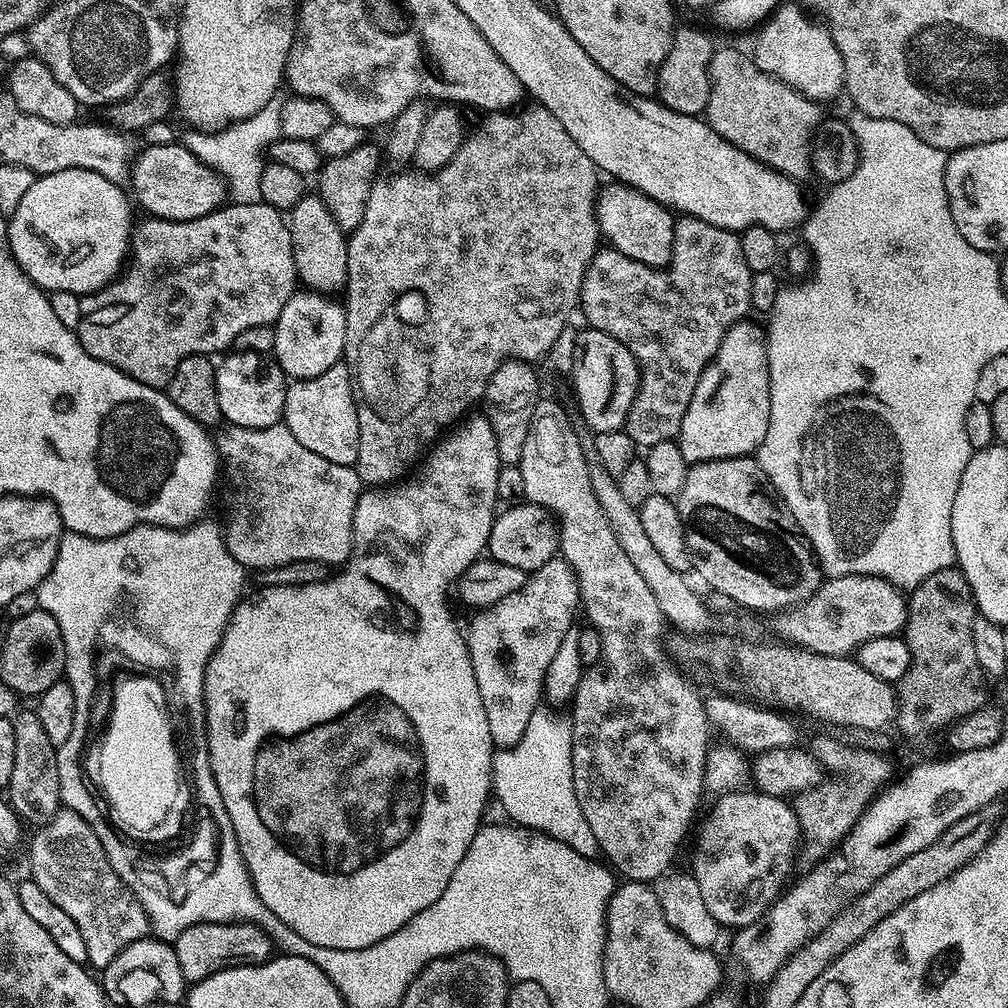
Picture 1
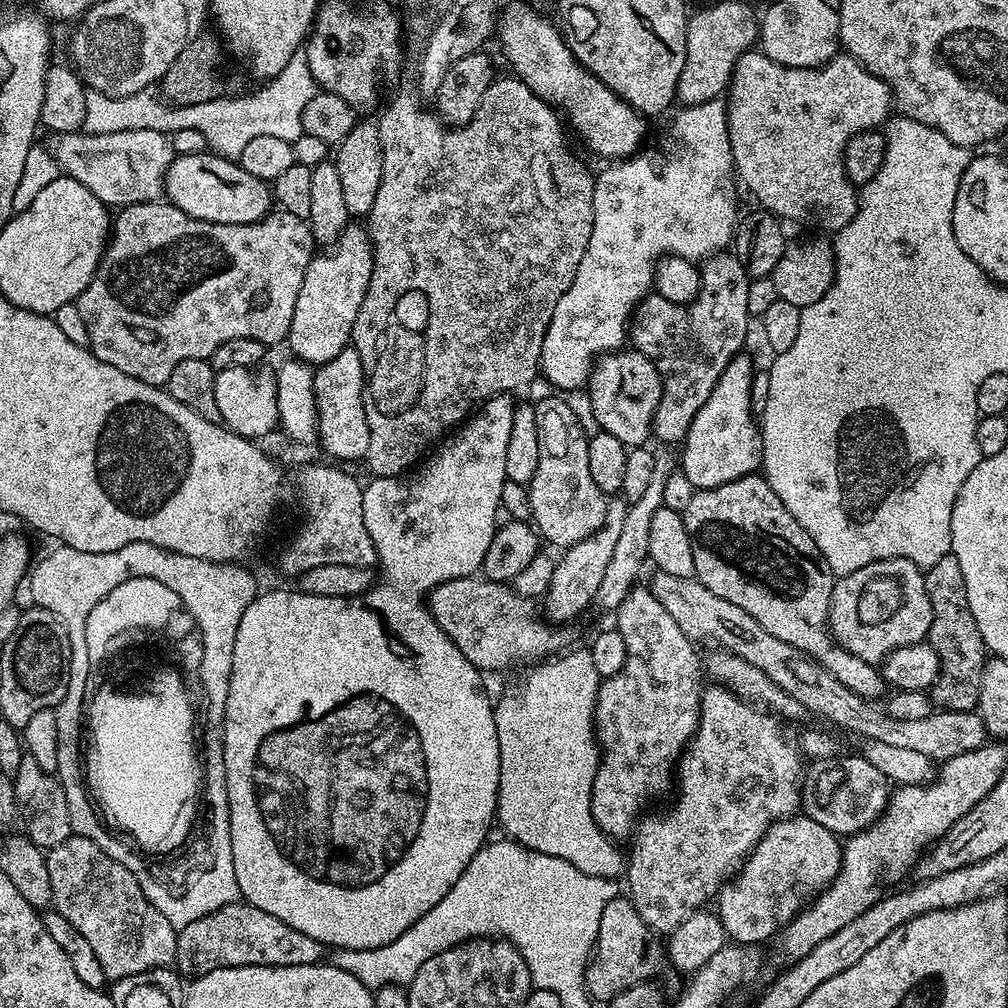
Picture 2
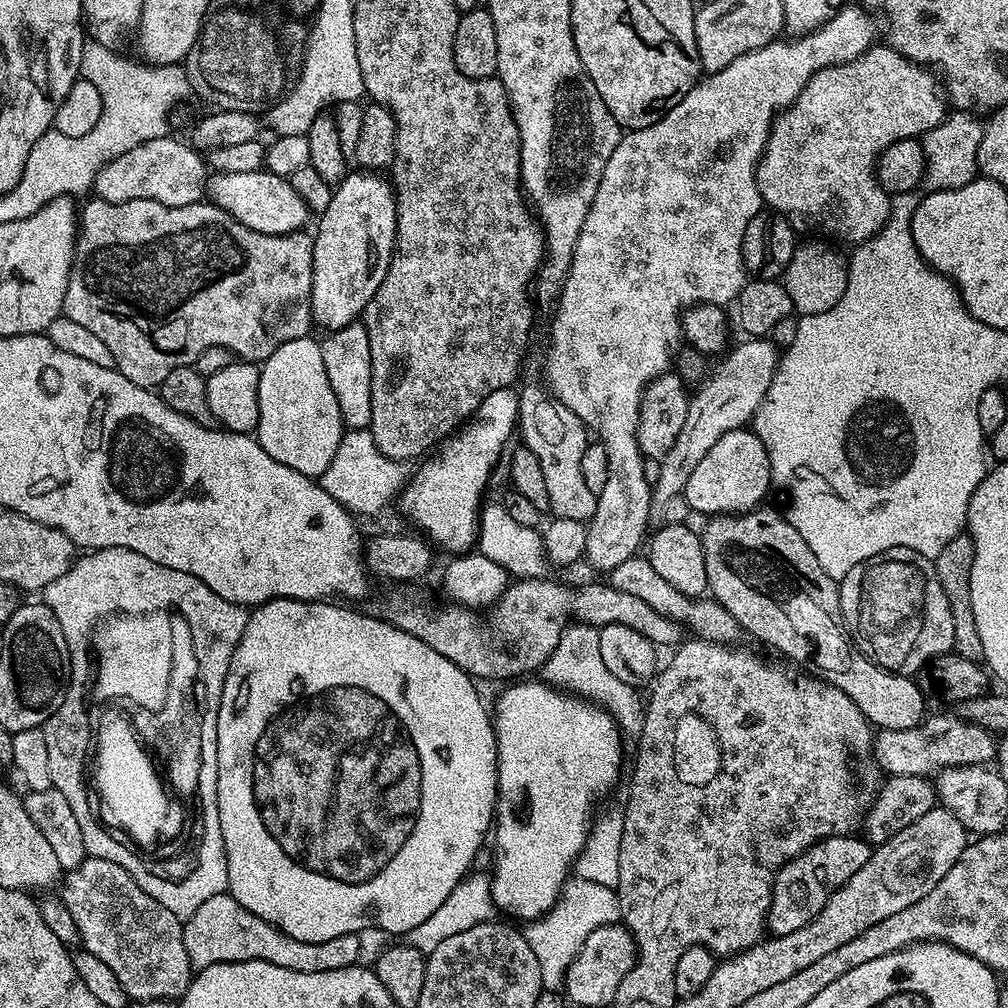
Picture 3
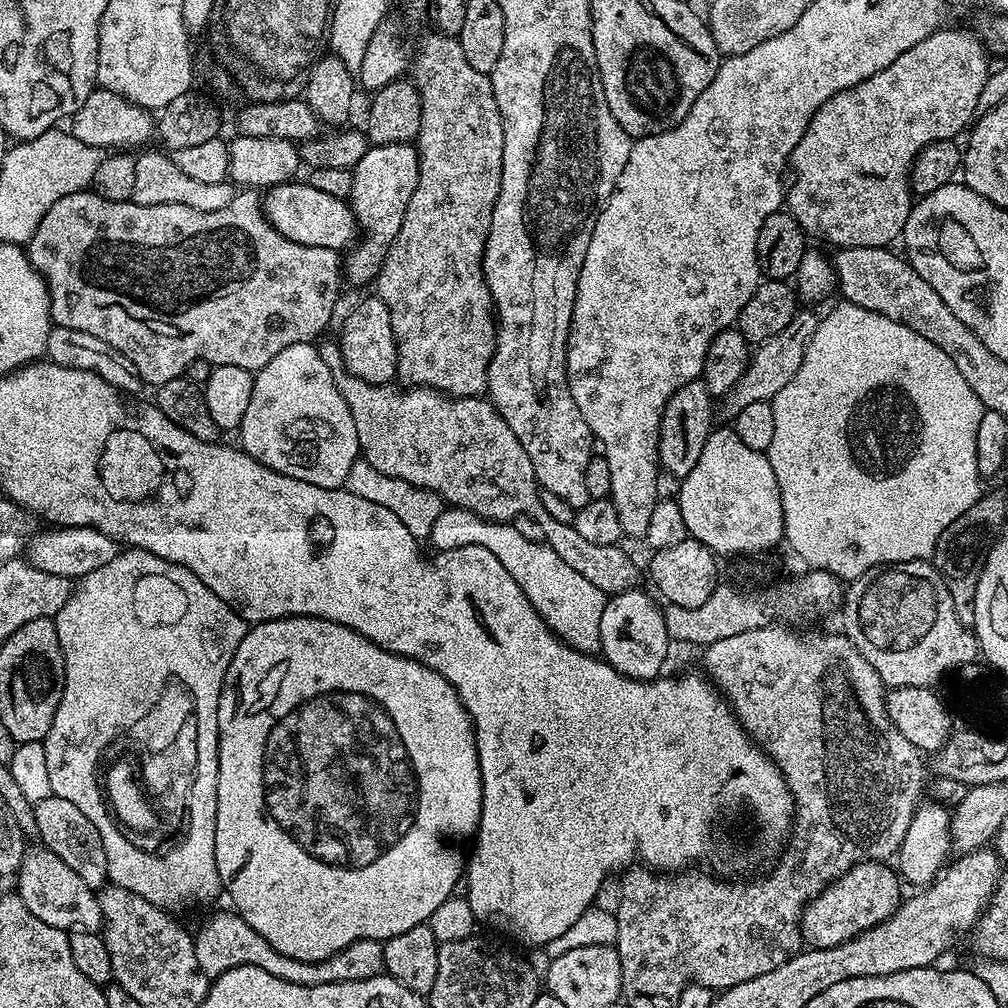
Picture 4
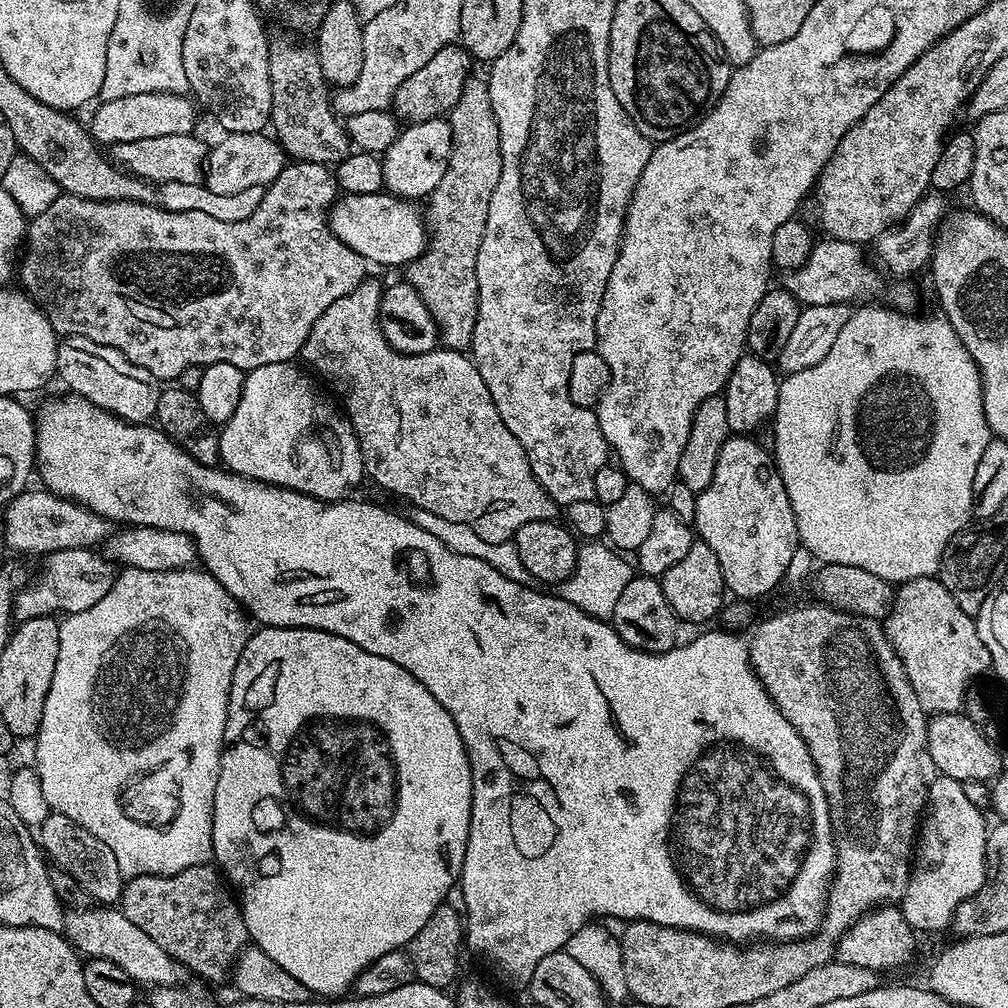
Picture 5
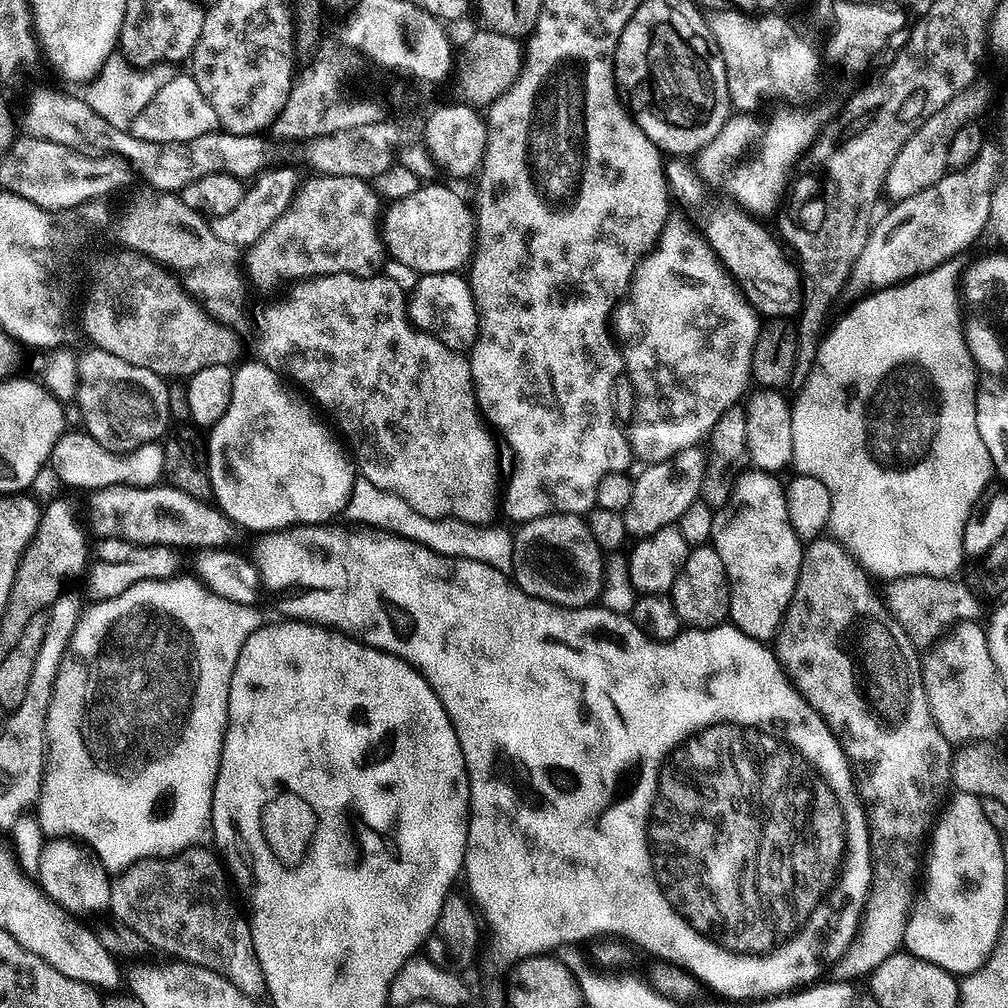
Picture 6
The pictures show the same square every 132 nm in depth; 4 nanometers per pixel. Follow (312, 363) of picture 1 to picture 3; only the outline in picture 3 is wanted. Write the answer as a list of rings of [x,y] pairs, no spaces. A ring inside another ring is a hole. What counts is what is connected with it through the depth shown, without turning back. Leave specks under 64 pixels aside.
[[[372,170],[349,171],[344,180],[335,185],[330,206],[326,206],[326,210],[319,213],[320,225],[317,226],[316,232],[314,231],[312,236],[312,323],[319,327],[321,324],[324,330],[357,323],[361,319],[365,306],[370,302],[370,298],[374,298],[378,286],[382,286],[382,278],[386,278],[386,270],[392,261],[392,252],[396,249],[396,193],[392,191],[391,183],[385,177],[383,180],[380,176],[383,175]]]

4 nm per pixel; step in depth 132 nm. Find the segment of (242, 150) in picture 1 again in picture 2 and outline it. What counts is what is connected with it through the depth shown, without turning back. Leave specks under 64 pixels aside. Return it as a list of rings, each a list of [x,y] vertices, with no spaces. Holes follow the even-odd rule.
[[[303,51],[296,52],[284,69],[271,80],[261,83],[253,96],[233,94],[210,102],[198,102],[194,106],[176,106],[165,102],[155,91],[145,90],[129,96],[107,96],[101,92],[89,91],[86,98],[86,118],[84,128],[98,134],[114,134],[118,130],[142,130],[158,128],[165,133],[197,132],[204,136],[209,149],[215,155],[239,158],[242,149],[261,134],[271,134],[273,138],[296,140],[304,135],[302,130],[302,110],[306,102],[314,98],[318,85],[310,74],[308,59]]]

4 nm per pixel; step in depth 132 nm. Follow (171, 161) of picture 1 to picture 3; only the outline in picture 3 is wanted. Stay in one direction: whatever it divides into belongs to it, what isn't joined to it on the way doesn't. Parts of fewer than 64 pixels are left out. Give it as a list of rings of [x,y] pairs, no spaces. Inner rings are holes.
[[[267,170],[250,174],[215,173],[209,179],[206,196],[211,203],[226,210],[226,214],[242,222],[242,226],[258,230],[258,234],[291,236],[299,233],[303,229],[300,227],[310,219],[306,202],[298,194],[298,190],[294,190],[291,179]]]

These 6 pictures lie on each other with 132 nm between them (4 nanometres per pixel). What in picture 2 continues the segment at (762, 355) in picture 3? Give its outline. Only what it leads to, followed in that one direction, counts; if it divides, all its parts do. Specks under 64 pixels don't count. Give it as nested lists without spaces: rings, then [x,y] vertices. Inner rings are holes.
[[[657,455],[654,462],[654,475],[650,477],[650,483],[646,485],[642,498],[633,500],[628,504],[628,513],[625,521],[622,522],[622,531],[618,537],[618,543],[614,546],[614,554],[610,554],[610,566],[606,566],[606,574],[598,586],[598,594],[595,599],[597,605],[612,604],[611,606],[619,606],[628,596],[633,585],[639,581],[636,579],[640,576],[640,567],[649,563],[650,521],[654,518],[656,511],[664,507],[662,490],[666,490],[666,478],[670,478],[670,474],[677,467],[677,464],[678,460],[675,455]]]

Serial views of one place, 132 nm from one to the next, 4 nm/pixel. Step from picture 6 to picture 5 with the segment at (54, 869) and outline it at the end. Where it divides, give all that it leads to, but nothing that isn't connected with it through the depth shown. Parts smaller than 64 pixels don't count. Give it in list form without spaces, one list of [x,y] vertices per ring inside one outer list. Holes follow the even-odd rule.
[[[49,811],[46,822],[42,822],[38,829],[38,843],[47,859],[53,865],[68,871],[70,876],[76,880],[76,885],[86,892],[96,902],[103,902],[112,906],[119,901],[124,892],[126,878],[122,870],[118,870],[118,862],[106,846],[90,830],[78,826],[74,818],[66,818],[66,814],[58,814]]]

